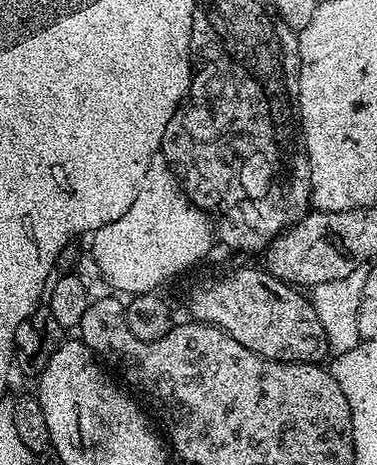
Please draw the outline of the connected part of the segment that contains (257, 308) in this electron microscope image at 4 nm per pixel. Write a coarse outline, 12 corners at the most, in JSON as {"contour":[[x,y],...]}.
{"contour":[[266,269],[207,278],[190,317],[278,362],[322,363],[314,304]]}

